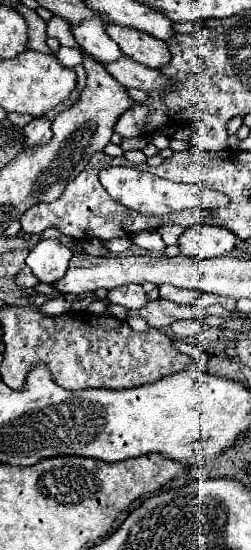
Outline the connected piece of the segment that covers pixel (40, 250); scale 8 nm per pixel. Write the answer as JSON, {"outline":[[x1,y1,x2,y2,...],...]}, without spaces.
{"outline":[[41,240,27,256,27,266,39,278,39,282,53,284,61,280,69,268,73,252,59,240]]}

